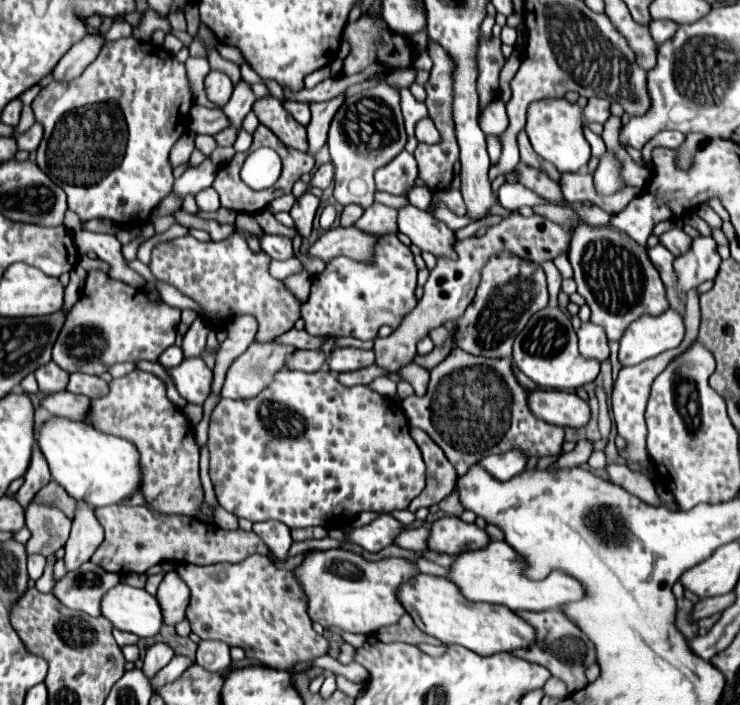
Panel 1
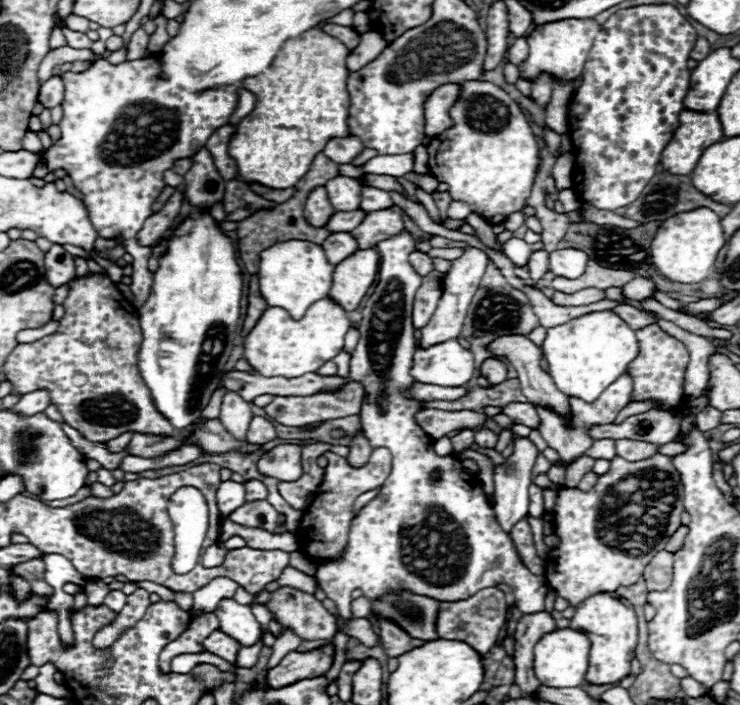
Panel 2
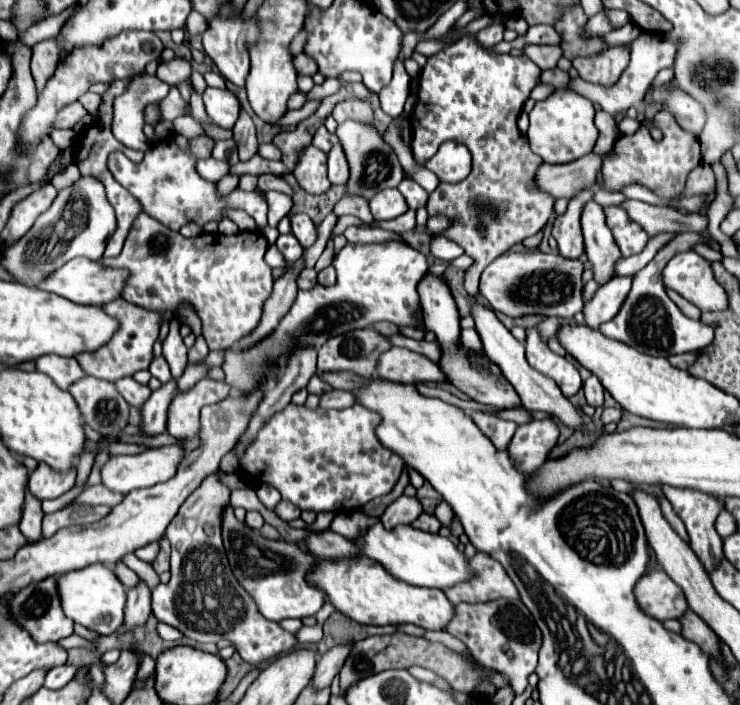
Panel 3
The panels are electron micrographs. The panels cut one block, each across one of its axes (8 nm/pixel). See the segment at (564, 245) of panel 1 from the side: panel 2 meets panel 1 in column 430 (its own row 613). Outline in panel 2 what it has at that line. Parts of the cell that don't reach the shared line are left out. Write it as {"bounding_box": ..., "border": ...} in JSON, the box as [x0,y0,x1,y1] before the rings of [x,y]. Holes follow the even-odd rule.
{"bounding_box":[254,586,336,640],"border":[[[280,586],[274,592],[262,590],[254,596],[254,602],[266,606],[266,610],[272,614],[272,618],[282,626],[284,630],[292,630],[302,640],[330,640],[336,634],[336,620],[334,616],[322,606],[320,600],[316,600],[312,594],[304,594],[302,590],[292,590],[288,586]]]}

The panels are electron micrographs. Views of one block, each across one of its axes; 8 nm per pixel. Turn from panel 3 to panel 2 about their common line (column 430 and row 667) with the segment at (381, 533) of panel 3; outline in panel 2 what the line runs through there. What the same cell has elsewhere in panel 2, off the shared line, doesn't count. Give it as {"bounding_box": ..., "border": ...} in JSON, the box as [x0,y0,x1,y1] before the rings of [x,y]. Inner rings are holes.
{"bounding_box":[534,628,590,688],"border":[[[558,628],[556,632],[548,632],[534,648],[534,674],[536,678],[554,688],[574,688],[586,680],[588,670],[588,654],[590,654],[590,640],[582,630],[574,628]]]}

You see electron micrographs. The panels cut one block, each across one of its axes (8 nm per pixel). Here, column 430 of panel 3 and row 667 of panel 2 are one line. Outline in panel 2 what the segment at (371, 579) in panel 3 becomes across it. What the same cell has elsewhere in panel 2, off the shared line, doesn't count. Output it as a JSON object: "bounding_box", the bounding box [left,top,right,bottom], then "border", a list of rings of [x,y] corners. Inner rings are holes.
{"bounding_box":[570,592,638,684],"border":[[[616,592],[594,594],[576,606],[576,614],[570,626],[582,630],[590,638],[590,666],[586,680],[592,684],[614,684],[630,672],[630,662],[634,660],[634,650],[638,646],[638,620],[634,606],[620,600]]]}

